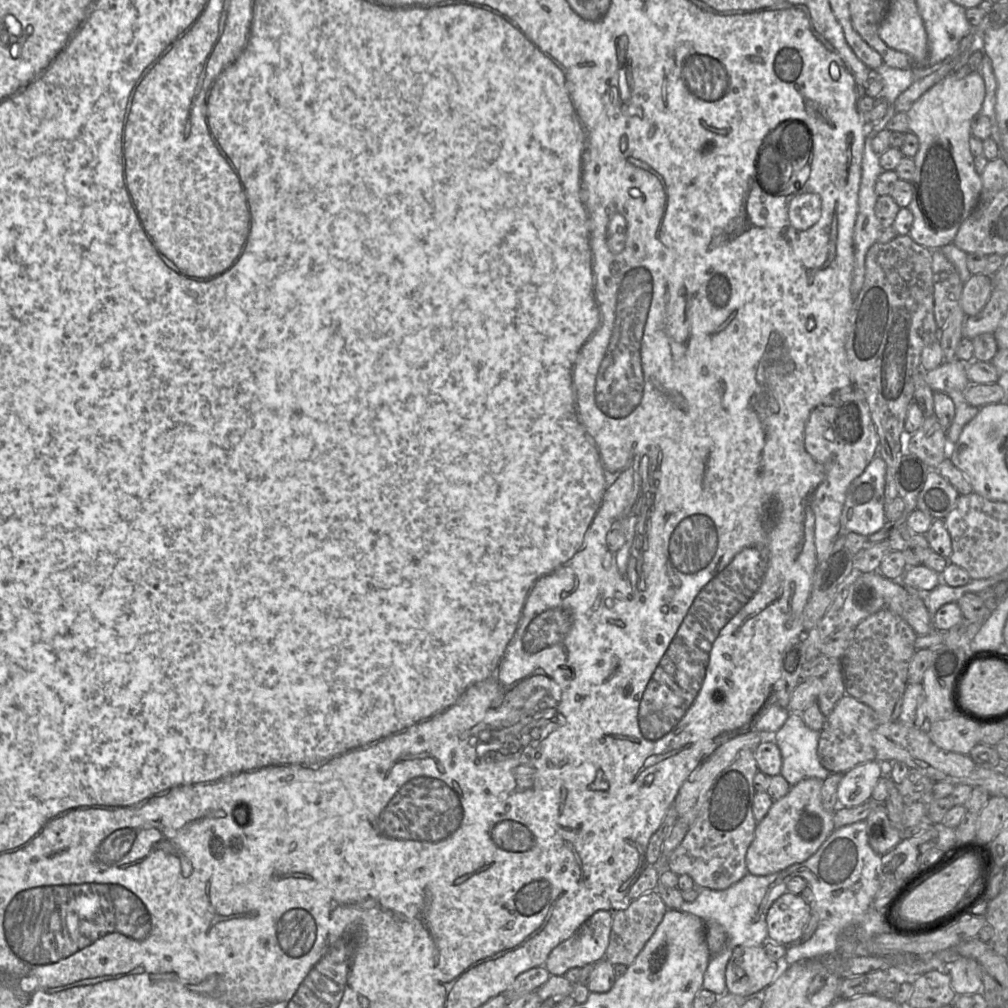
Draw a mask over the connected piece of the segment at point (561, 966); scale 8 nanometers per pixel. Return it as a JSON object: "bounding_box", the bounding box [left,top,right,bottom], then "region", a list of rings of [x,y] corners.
{"bounding_box":[544,910,612,976],"region":[[[599,910],[591,915],[567,940],[549,954],[544,967],[553,976],[563,976],[572,968],[604,959],[612,924],[612,913]]]}

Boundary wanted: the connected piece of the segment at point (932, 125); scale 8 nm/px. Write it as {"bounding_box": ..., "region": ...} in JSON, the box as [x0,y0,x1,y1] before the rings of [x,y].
{"bounding_box":[907,72,985,249],"region":[[[978,72],[963,78],[957,78],[951,73],[926,91],[907,112],[909,131],[918,138],[919,142],[918,152],[913,158],[915,173],[910,182],[913,187],[913,198],[908,209],[913,214],[914,220],[909,236],[928,249],[940,249],[953,243],[959,228],[979,202],[982,181],[975,170],[969,140],[972,136],[973,121],[980,114],[984,97],[985,83]]]}

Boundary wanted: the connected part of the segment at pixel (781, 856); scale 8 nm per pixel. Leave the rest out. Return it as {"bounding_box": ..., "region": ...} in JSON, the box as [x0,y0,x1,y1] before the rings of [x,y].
{"bounding_box":[745,778,834,876],"region":[[[819,778],[804,779],[791,786],[788,793],[774,801],[765,817],[757,823],[754,838],[745,857],[747,873],[765,876],[776,873],[787,867],[804,862],[812,856],[834,831],[833,813],[823,807],[821,788],[823,781]]]}

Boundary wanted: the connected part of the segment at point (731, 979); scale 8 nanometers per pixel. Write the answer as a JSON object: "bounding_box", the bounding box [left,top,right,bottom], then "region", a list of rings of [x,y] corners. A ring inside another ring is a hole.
{"bounding_box":[726,945,781,998],"region":[[[763,945],[738,946],[726,966],[727,991],[746,998],[760,995],[781,970],[781,962],[770,958]]]}

